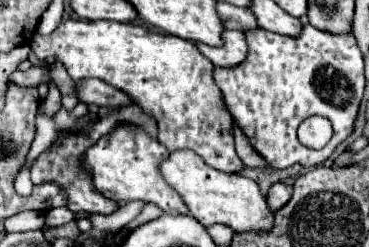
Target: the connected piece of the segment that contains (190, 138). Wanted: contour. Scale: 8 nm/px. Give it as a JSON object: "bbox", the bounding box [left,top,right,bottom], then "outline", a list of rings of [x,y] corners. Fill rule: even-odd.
{"bbox":[32,20,244,172],"outline":[[[64,20],[48,34],[36,34],[32,48],[40,60],[54,58],[64,64],[74,82],[100,78],[126,92],[158,122],[158,140],[170,150],[190,148],[222,172],[238,172],[244,164],[234,150],[232,118],[222,106],[222,92],[212,82],[212,62],[196,50],[194,42],[158,34],[136,24],[108,20]]]}

